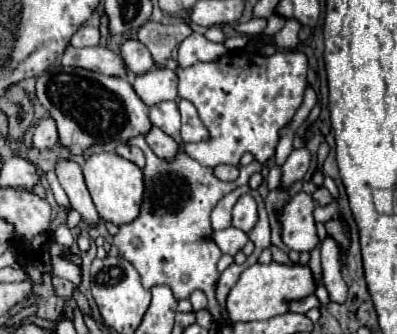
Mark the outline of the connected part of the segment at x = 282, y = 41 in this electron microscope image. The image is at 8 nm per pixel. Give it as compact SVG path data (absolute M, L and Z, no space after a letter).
M286 21L286 25L282 27L282 31L276 33L276 45L280 49L290 49L298 43L298 31L302 25L298 25L298 21Z

